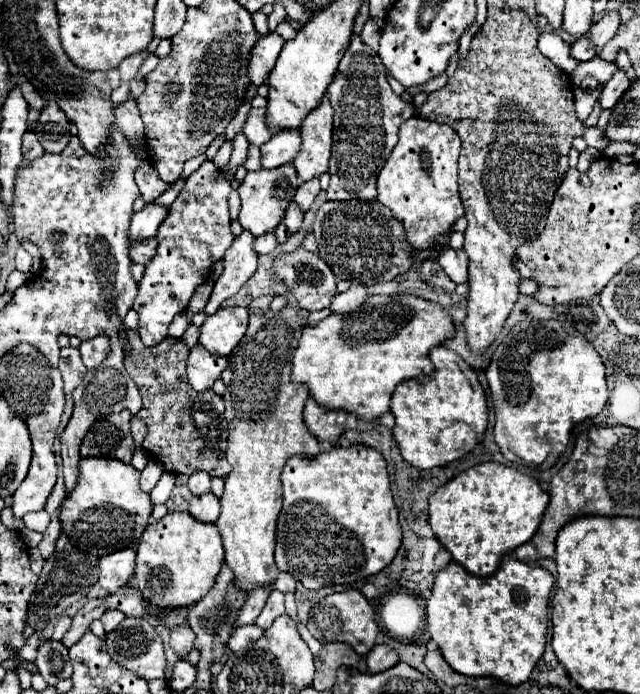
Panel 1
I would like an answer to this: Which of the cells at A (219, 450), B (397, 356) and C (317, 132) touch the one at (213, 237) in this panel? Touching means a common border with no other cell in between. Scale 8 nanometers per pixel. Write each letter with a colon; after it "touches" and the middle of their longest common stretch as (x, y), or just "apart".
A: touches (145, 344)
B: apart
C: apart

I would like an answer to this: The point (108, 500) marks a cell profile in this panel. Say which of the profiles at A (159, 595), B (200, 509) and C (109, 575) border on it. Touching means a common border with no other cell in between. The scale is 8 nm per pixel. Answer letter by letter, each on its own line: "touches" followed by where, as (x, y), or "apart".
A: touches (141, 534)
B: apart
C: touches (117, 551)

